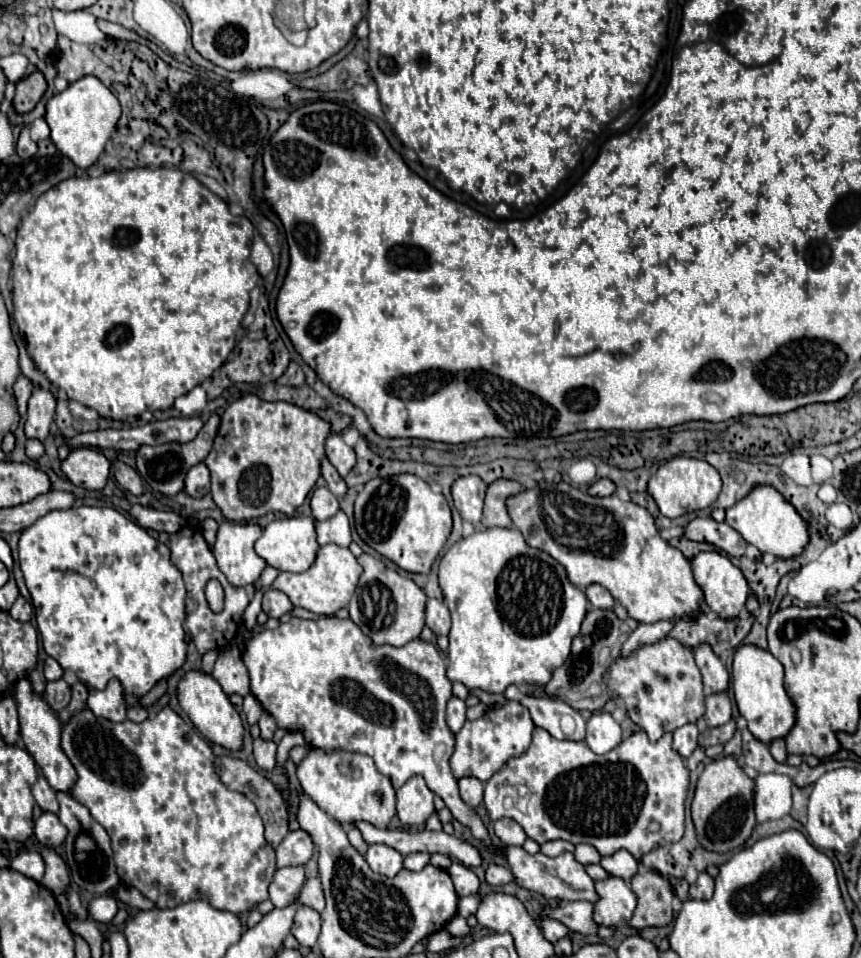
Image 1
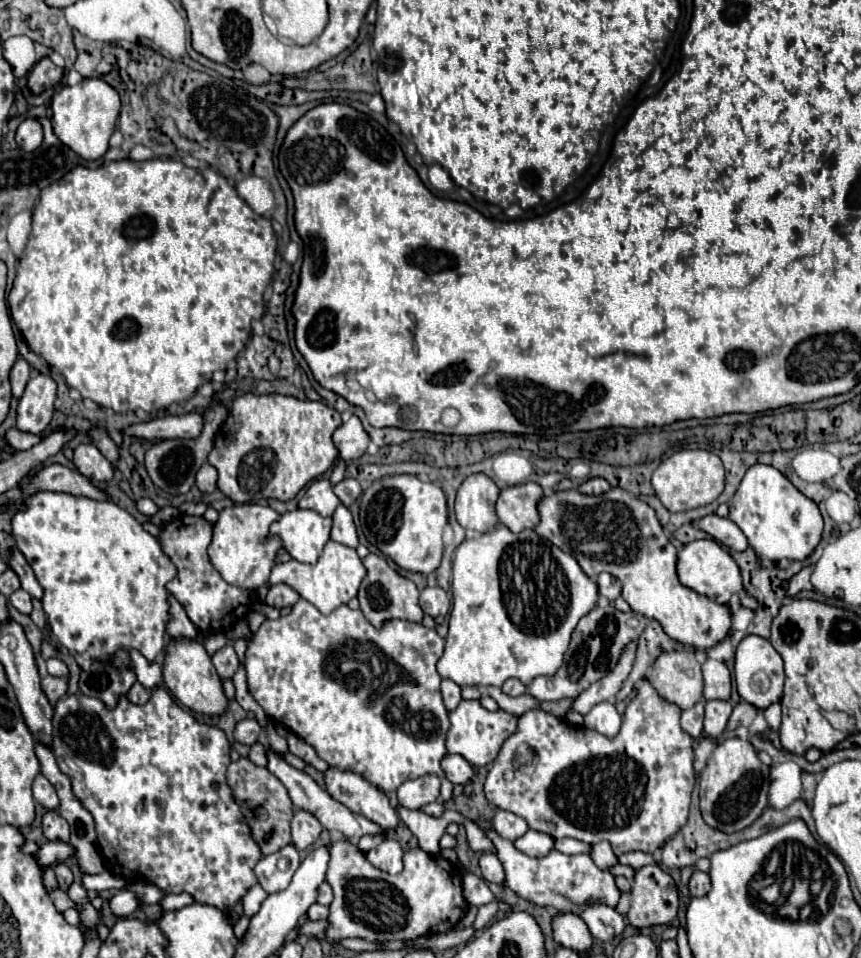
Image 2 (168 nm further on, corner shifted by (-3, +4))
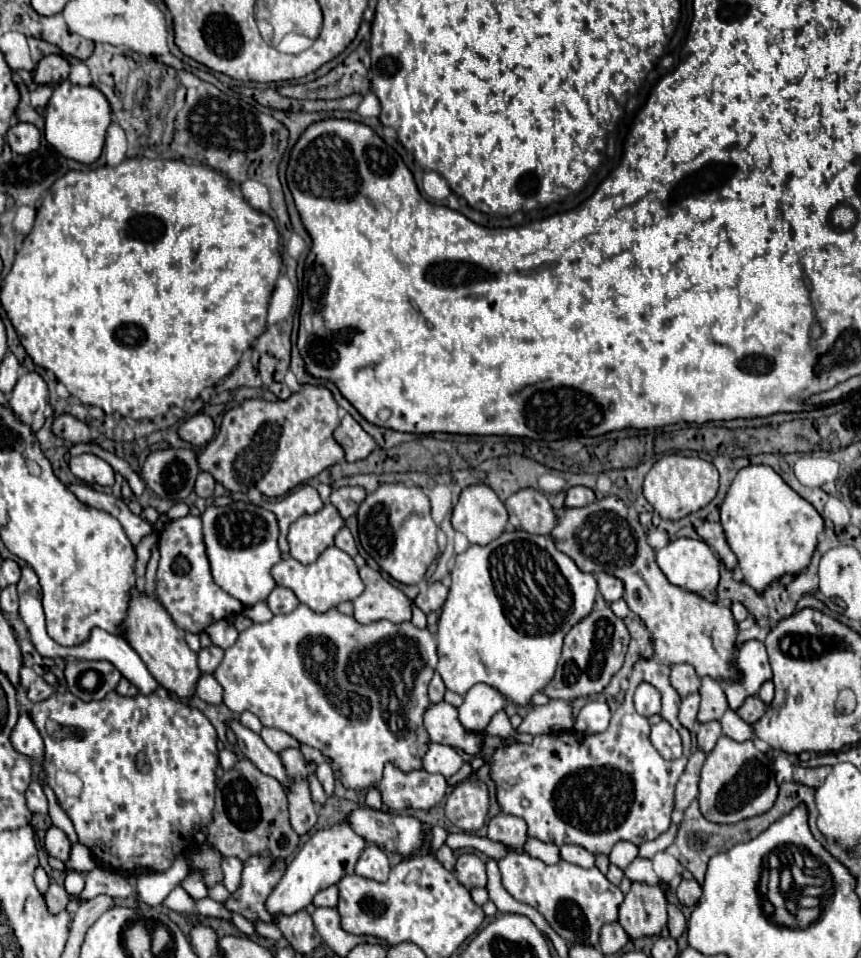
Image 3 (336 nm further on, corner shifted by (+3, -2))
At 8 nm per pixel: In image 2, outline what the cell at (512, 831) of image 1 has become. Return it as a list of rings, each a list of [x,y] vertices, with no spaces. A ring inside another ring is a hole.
[[[497,811],[495,817],[493,817],[493,829],[497,831],[497,835],[501,835],[503,839],[517,839],[521,835],[527,833],[529,825],[523,817],[515,815],[515,813],[509,813],[509,811]]]

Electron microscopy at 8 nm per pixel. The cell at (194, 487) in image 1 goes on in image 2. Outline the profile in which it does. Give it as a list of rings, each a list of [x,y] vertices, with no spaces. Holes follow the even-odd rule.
[[[205,463],[199,473],[197,473],[197,487],[203,491],[203,493],[213,493],[215,487],[217,487],[217,469],[209,463]]]

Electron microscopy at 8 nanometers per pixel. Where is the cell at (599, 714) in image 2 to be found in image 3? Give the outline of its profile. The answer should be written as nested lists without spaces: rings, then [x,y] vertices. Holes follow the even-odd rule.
[[[589,701],[575,719],[575,731],[591,735],[591,733],[603,733],[609,727],[611,711],[605,701]]]

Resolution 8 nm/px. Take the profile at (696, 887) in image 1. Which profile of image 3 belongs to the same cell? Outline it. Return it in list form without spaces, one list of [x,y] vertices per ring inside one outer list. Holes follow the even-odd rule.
[[[683,879],[677,889],[677,897],[679,897],[681,905],[693,907],[701,897],[701,885],[695,879]]]

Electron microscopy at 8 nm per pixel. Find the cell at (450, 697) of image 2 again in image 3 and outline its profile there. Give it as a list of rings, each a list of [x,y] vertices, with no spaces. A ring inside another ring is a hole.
[[[435,673],[429,683],[429,699],[431,699],[431,703],[441,703],[443,695],[445,695],[445,685],[441,681],[441,675]]]

